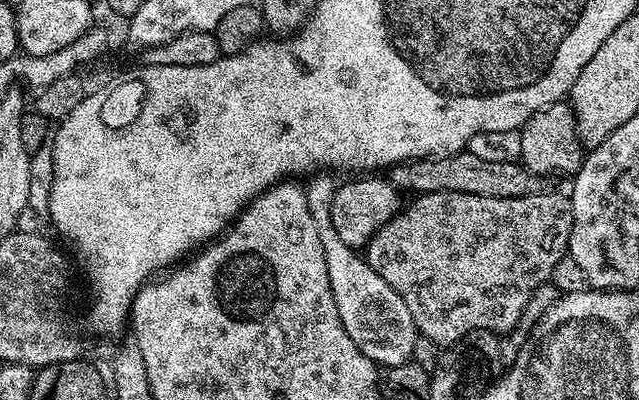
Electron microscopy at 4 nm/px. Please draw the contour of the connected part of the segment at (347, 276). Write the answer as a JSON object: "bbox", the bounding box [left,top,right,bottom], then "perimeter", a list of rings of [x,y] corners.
{"bbox":[307,172,418,367],"perimeter":[[[321,172],[307,182],[308,210],[314,218],[314,227],[318,227],[318,239],[322,239],[322,251],[326,255],[326,271],[330,274],[330,291],[334,291],[334,304],[338,306],[338,319],[342,319],[342,327],[346,327],[346,335],[358,343],[362,355],[380,367],[401,365],[413,360],[416,352],[418,330],[410,315],[410,307],[402,303],[402,295],[378,275],[374,267],[357,250],[346,247],[342,239],[338,239],[338,231],[334,231],[334,223],[330,215],[332,200],[338,184],[329,172]]]}

